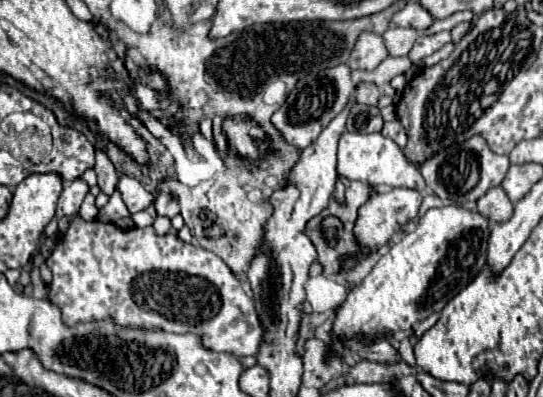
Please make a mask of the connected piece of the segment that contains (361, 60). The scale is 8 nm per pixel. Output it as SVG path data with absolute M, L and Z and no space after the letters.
M363 32L355 42L355 48L349 58L349 66L359 70L375 70L387 56L389 54L383 44L383 38L375 32Z

